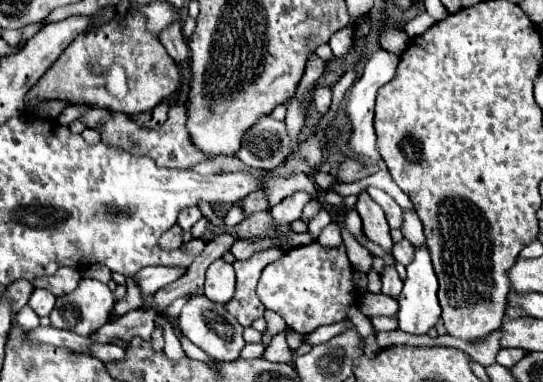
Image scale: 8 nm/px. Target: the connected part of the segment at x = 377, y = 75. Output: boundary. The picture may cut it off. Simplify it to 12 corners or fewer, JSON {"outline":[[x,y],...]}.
{"outline":[[371,54],[347,100],[351,148],[379,164],[373,106],[397,70],[399,56]]}

